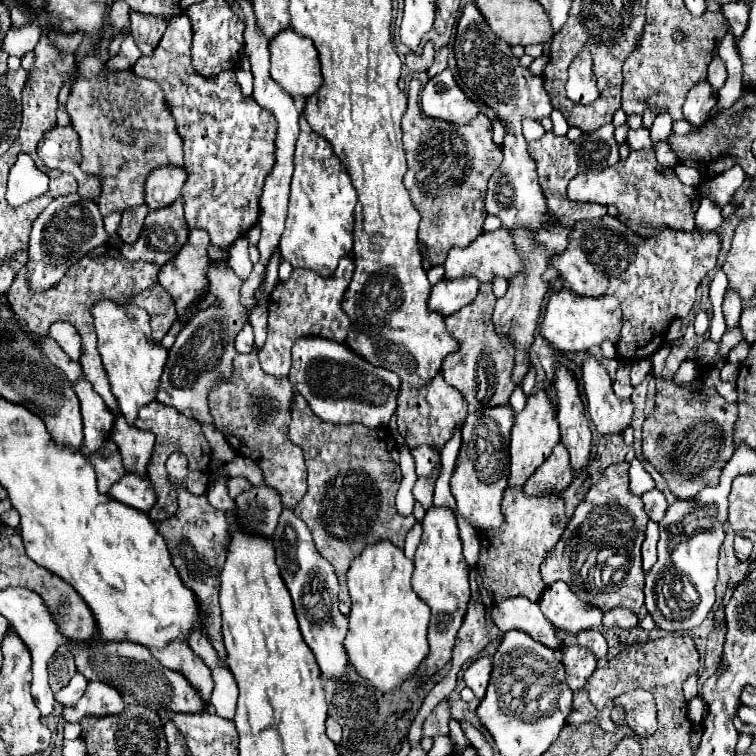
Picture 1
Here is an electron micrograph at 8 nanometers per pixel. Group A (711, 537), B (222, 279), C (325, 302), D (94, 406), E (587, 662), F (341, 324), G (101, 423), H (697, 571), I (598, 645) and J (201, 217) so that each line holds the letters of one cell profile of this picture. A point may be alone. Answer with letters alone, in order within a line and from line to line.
A H
B
C F
D G
E
I
J

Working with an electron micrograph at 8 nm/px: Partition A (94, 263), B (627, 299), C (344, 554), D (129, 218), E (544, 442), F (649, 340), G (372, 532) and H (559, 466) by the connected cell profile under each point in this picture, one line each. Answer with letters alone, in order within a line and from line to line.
A
B F
C G
D
E
H

